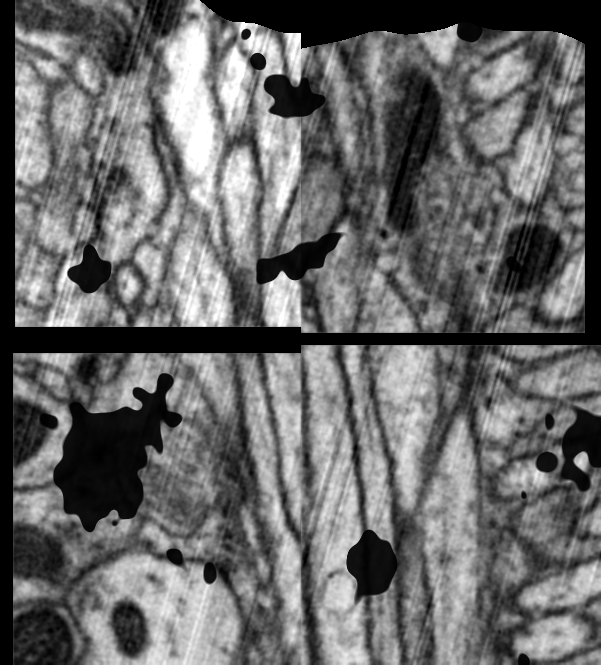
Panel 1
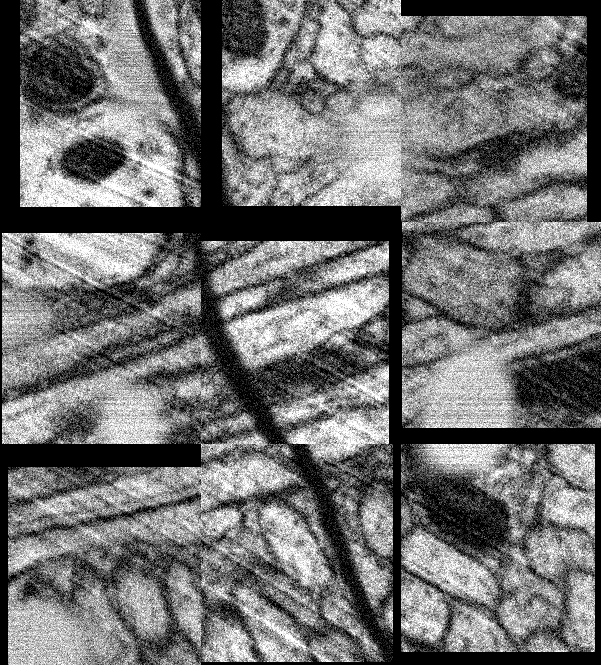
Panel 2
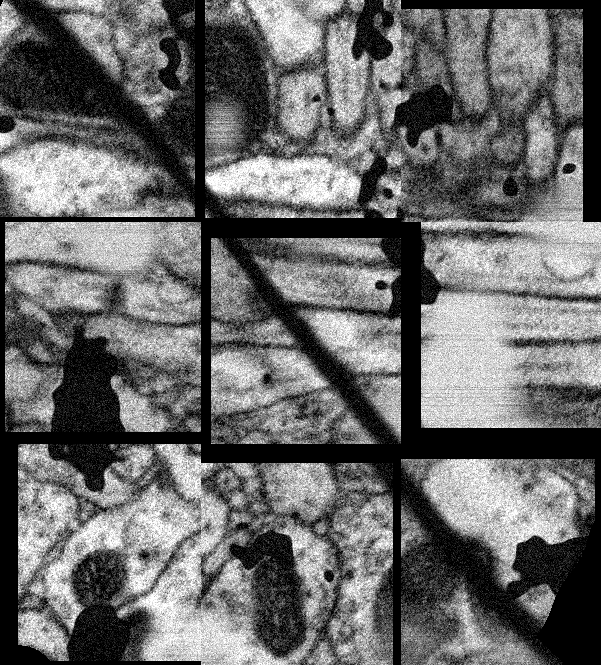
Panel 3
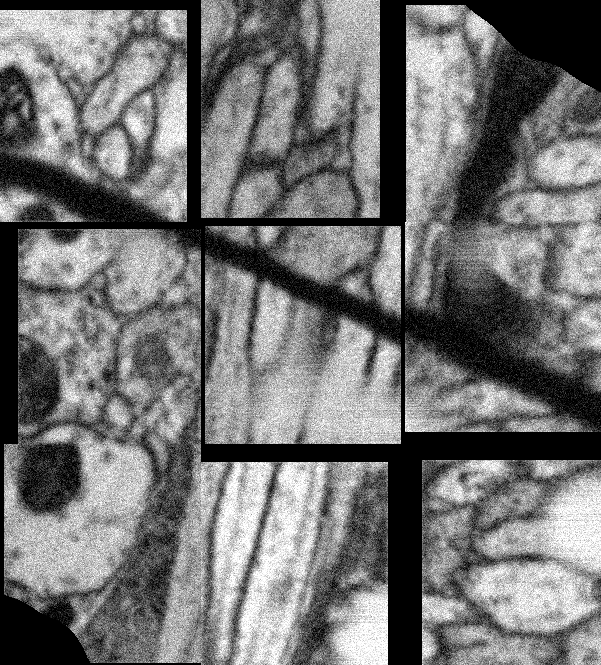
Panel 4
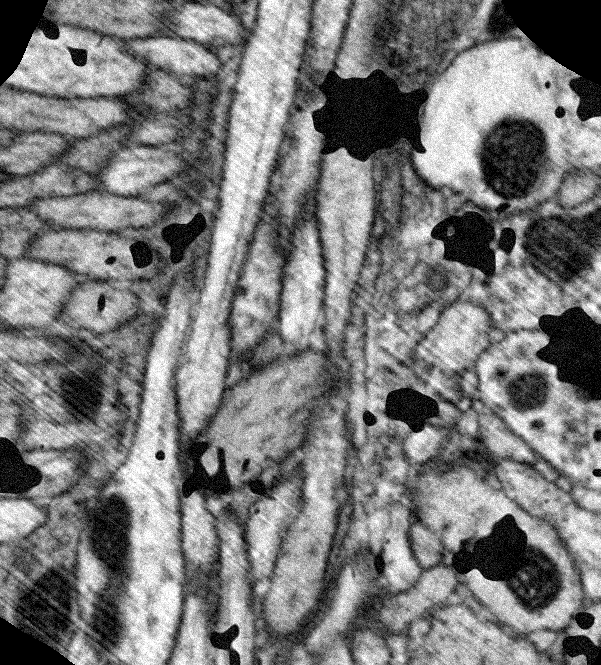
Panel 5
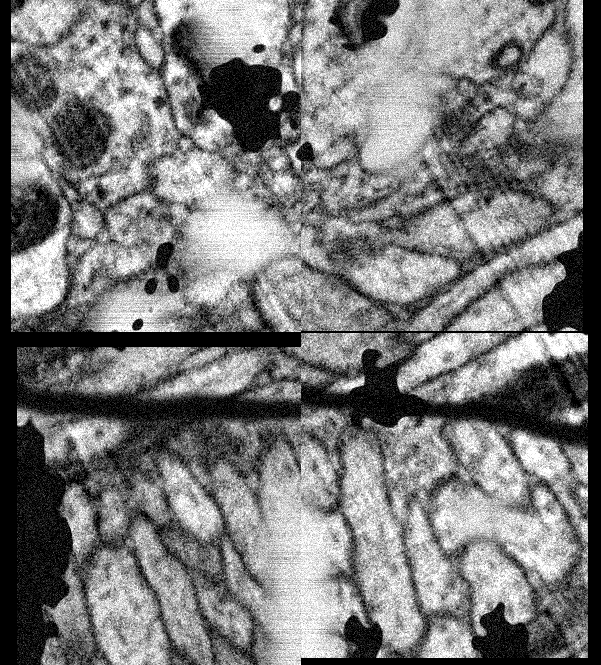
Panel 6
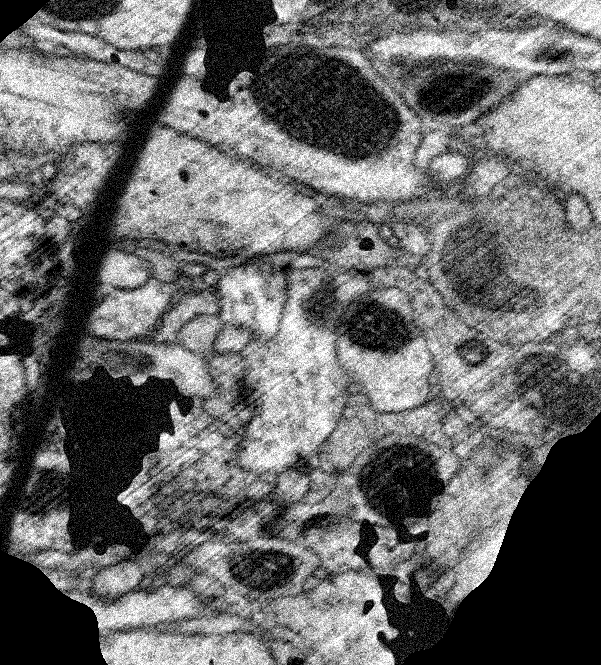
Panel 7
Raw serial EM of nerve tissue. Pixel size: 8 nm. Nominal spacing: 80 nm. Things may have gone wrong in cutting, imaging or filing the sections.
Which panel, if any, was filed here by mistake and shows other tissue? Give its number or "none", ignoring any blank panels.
7

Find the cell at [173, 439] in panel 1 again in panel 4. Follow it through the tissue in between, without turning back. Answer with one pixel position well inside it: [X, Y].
[154, 350]

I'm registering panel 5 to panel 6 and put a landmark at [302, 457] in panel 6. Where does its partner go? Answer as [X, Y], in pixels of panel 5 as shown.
[123, 305]

